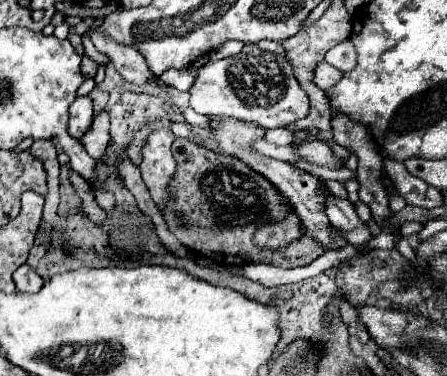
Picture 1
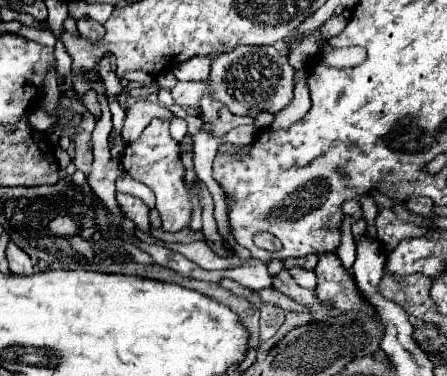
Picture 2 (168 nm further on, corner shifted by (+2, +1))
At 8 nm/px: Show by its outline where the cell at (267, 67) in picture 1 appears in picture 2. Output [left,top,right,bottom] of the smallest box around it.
[172,45,294,117]

